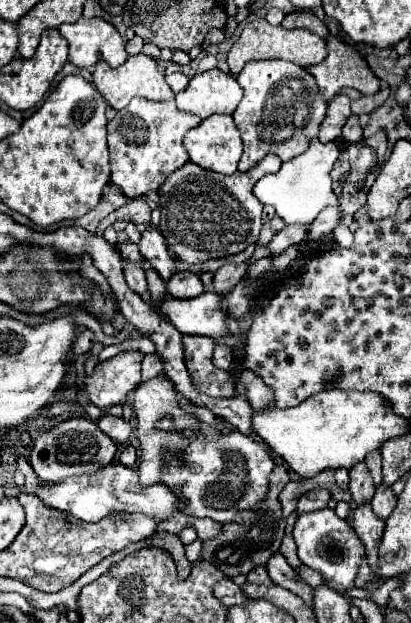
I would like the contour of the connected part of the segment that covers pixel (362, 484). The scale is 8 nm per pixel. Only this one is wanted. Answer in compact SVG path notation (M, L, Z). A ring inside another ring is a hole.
M365 462L357 463L349 471L349 491L357 505L368 503L376 491L376 485Z

